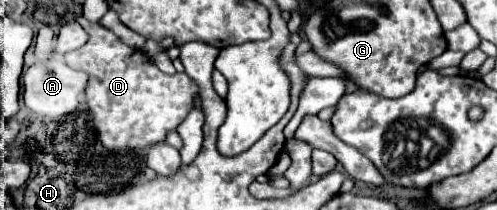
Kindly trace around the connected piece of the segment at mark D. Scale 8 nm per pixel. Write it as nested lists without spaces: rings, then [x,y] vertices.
[[[78,17],[78,23],[90,39],[84,47],[66,53],[64,61],[68,67],[88,75],[86,105],[102,145],[108,151],[120,151],[142,149],[164,141],[166,133],[174,131],[188,115],[194,95],[198,93],[196,85],[184,73],[162,73],[140,49],[128,47],[100,23],[90,23],[84,17]]]

